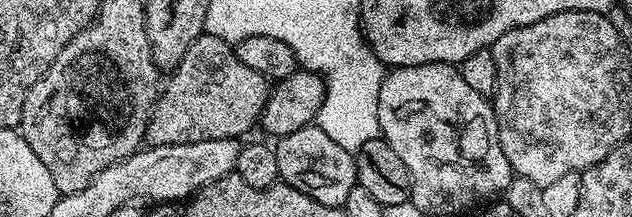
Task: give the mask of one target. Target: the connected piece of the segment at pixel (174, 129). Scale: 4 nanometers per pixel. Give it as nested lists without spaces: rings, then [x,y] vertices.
[[[206,34],[198,36],[189,50],[185,50],[185,58],[181,58],[168,80],[171,81],[168,84],[166,81],[160,91],[155,108],[151,111],[151,121],[147,123],[145,140],[148,145],[243,138],[251,127],[259,124],[259,115],[265,110],[269,93],[267,77],[257,74],[257,70],[249,70],[249,66],[237,58],[234,47],[228,41]]]

